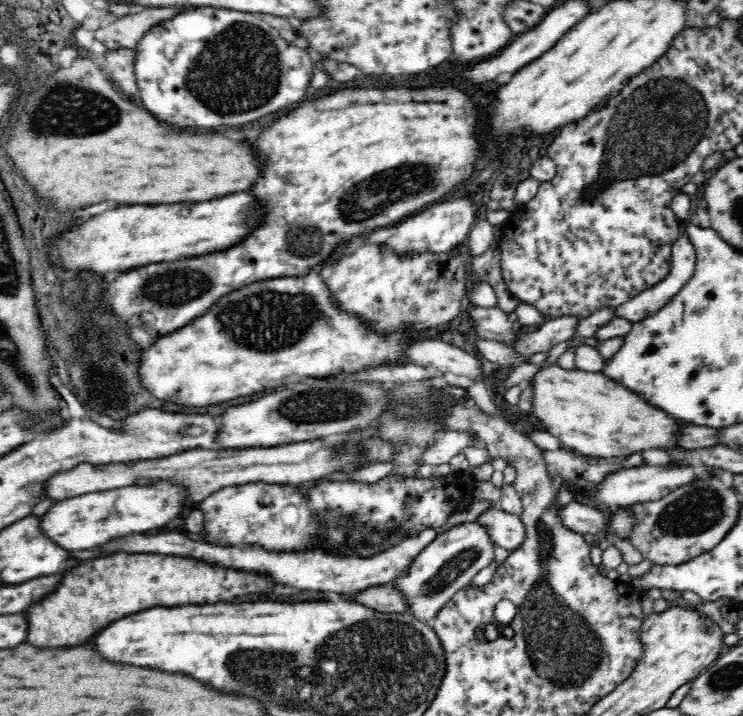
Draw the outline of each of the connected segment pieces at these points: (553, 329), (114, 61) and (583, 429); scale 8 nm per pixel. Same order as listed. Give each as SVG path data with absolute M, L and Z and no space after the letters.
M571 314L552 317L552 319L544 321L542 326L534 332L522 331L522 336L512 347L516 352L521 352L523 356L536 354L536 352L547 352L559 342L570 341L574 338L581 320L581 316L572 316Z
M135 48L107 49L106 60L109 64L111 81L129 94L130 100L138 102L138 85L134 70Z
M556 364L543 366L536 369L533 385L534 416L566 449L586 456L612 459L632 454L642 456L646 450L680 448L680 432L688 422L677 417L668 418L670 415L667 412L660 412L661 408L608 378L603 371L564 370Z

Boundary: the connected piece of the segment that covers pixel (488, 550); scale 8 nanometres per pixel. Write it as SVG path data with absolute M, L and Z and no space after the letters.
M477 520L455 524L426 545L412 561L409 571L392 585L405 594L410 612L418 620L429 622L460 588L471 584L472 578L494 561L494 547L487 528Z

